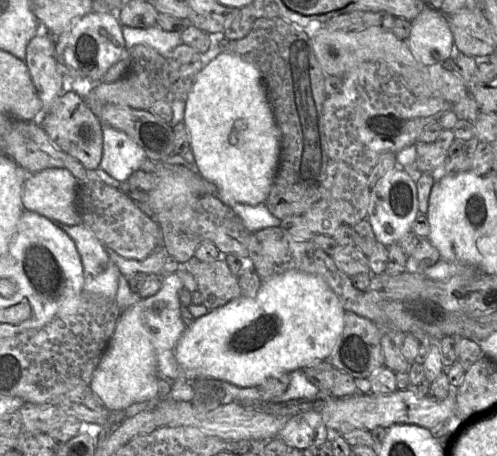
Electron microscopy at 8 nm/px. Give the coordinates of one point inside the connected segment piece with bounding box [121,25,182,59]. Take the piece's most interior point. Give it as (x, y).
(164, 42)

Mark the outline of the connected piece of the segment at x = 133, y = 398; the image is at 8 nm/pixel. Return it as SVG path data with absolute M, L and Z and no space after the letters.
M132 305L121 313L108 346L92 374L90 388L104 408L114 411L158 398L159 382L155 351L141 307Z

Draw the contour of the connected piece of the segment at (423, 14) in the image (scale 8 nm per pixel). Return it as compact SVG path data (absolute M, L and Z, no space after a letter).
M428 4L411 21L406 42L415 58L427 67L449 62L455 52L447 15Z

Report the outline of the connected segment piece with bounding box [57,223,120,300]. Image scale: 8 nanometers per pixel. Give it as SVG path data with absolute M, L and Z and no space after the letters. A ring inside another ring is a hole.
M83 223L57 224L74 241L80 256L84 273L83 292L115 300L120 271L106 252L106 246Z

